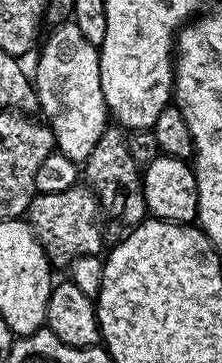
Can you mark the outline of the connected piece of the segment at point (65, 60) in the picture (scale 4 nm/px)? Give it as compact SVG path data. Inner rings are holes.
M76 32L55 35L53 46L47 47L37 62L35 85L41 97L39 106L43 114L45 110L44 117L53 129L59 153L72 162L84 164L91 152L95 152L95 146L99 144L111 118L103 96L99 68L101 55L83 35Z

